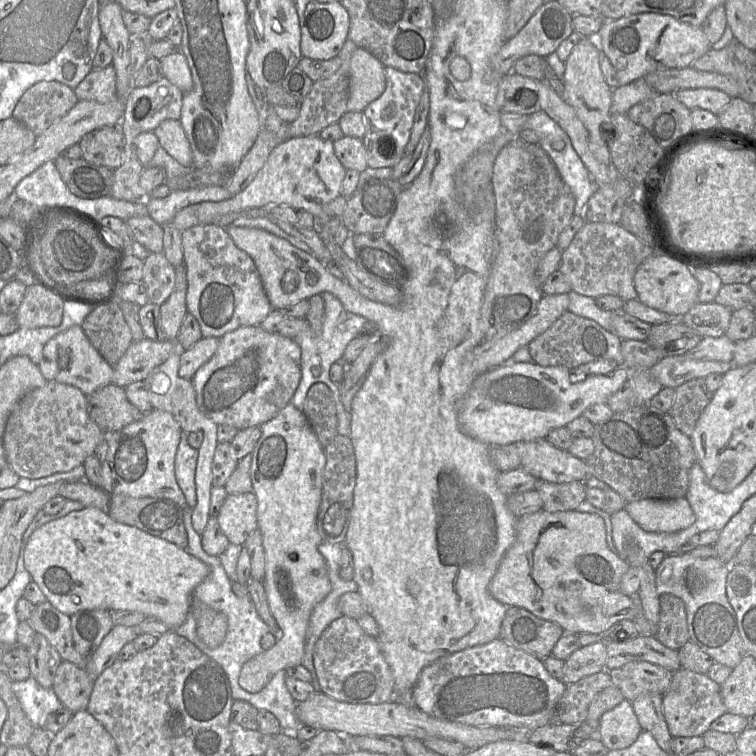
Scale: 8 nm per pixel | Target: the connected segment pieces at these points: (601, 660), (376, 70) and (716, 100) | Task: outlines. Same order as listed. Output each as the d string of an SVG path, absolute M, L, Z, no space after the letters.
M602 640L579 647L564 661L561 681L568 685L585 676L606 670L606 657L606 643Z
M357 48L350 60L349 98L347 112L363 112L386 88L382 63L362 48Z
M714 88L681 89L674 93L676 98L690 110L704 109L718 115L731 101L731 97Z

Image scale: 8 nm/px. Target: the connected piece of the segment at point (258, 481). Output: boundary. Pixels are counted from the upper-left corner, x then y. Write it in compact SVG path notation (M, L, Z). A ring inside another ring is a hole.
M291 402L273 419L262 424L261 431L262 435L252 454L249 474L258 501L258 529L262 534L265 550L265 578L262 582L270 611L276 619L280 631L279 639L272 648L248 660L241 669L239 684L250 693L260 692L280 670L302 663L311 613L332 589L325 558L318 550L322 543L317 529L317 516L322 498L323 474L326 464L325 449L311 428L304 412Z

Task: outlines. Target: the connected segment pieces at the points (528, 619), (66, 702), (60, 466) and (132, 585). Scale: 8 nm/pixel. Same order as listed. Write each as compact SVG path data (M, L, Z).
M516 606L507 607L500 638L517 649L544 660L551 655L556 642L565 633L558 624L541 619Z
M62 660L52 688L62 705L75 713L87 709L94 681L85 669Z
M47 381L43 387L26 393L17 403L7 420L3 435L3 446L8 464L22 478L39 479L59 472L68 472L84 463L86 457L94 454L97 444L104 438L104 432L91 419L87 396L77 387Z
M85 507L39 526L30 536L24 552L24 566L32 580L56 609L72 616L81 610L134 611L154 617L170 630L182 625L192 608L195 588L210 569L199 558L160 537L112 519L107 510Z

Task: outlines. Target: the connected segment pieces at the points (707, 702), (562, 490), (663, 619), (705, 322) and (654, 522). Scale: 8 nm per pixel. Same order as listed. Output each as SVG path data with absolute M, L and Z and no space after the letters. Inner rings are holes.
M680 667L673 673L672 681L662 697L662 711L672 737L702 736L714 720L727 712L721 697L720 685L707 674L696 673Z
M538 480L535 490L542 498L542 509L557 512L575 510L586 497L586 486L584 481L552 483Z
M672 594L659 596L659 603L659 621L655 637L666 647L678 650L689 641L685 604Z
M696 303L681 321L702 337L723 336L729 326L732 309L719 303Z
M685 497L626 502L624 510L647 532L676 532L691 526L696 520Z

